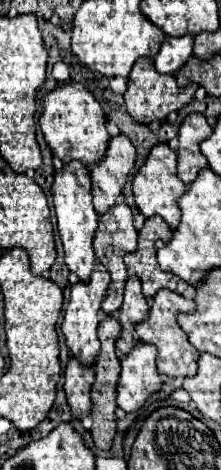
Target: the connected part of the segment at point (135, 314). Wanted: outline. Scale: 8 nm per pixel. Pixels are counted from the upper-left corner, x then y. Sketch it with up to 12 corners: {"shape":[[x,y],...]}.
{"shape":[[139,277],[125,285],[123,305],[117,311],[121,335],[117,353],[125,355],[135,343],[133,329],[147,315]]}

